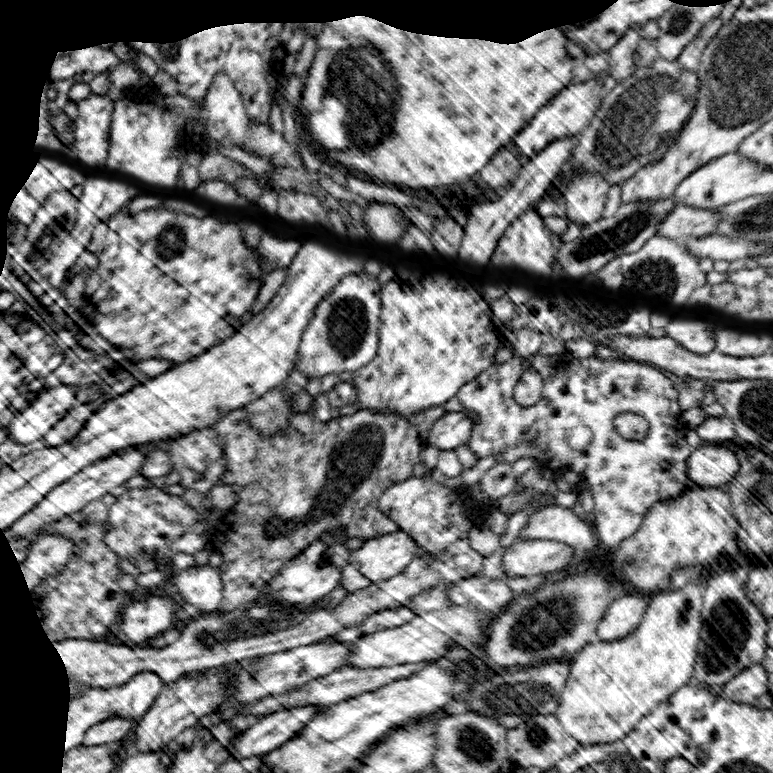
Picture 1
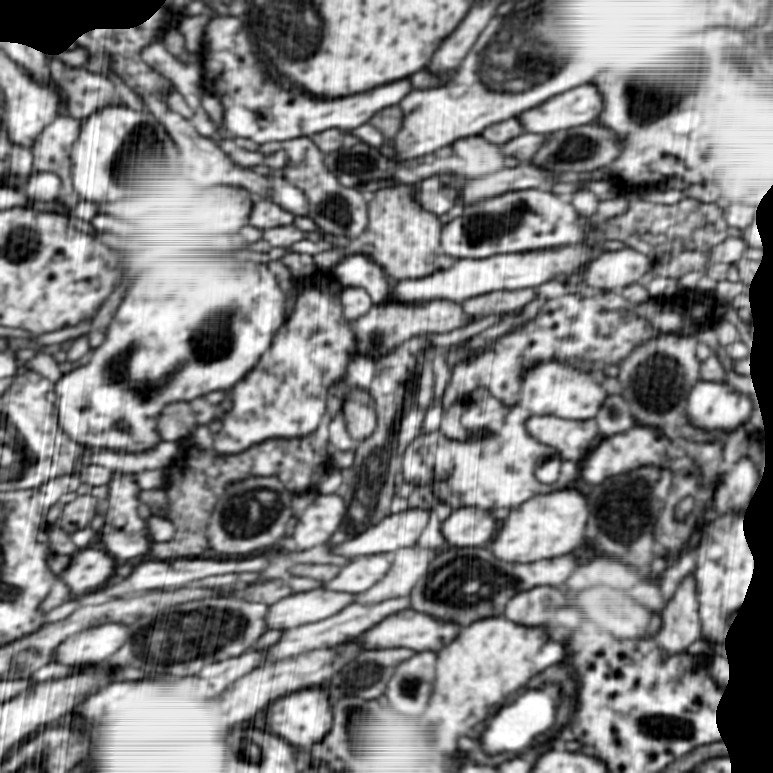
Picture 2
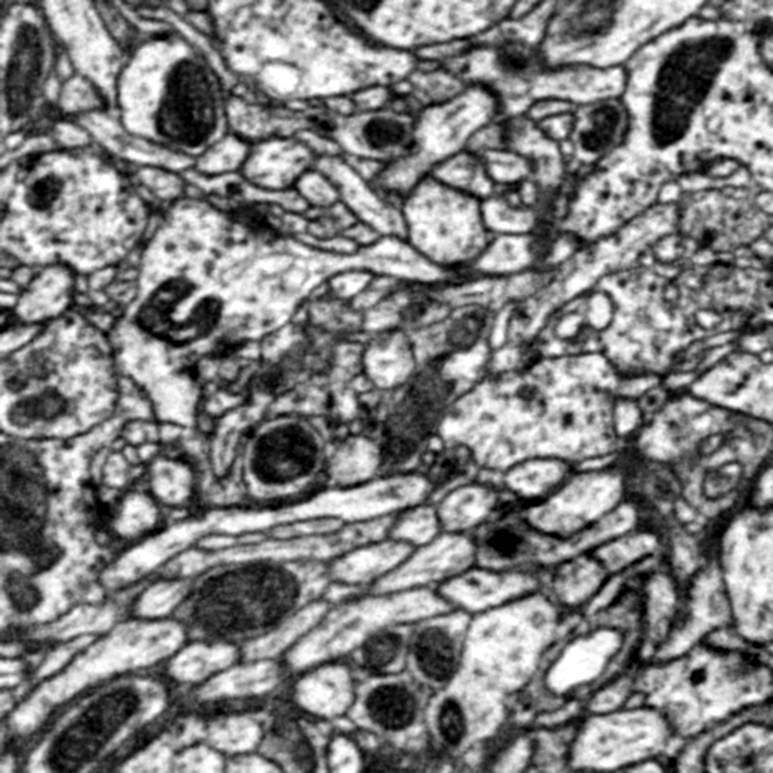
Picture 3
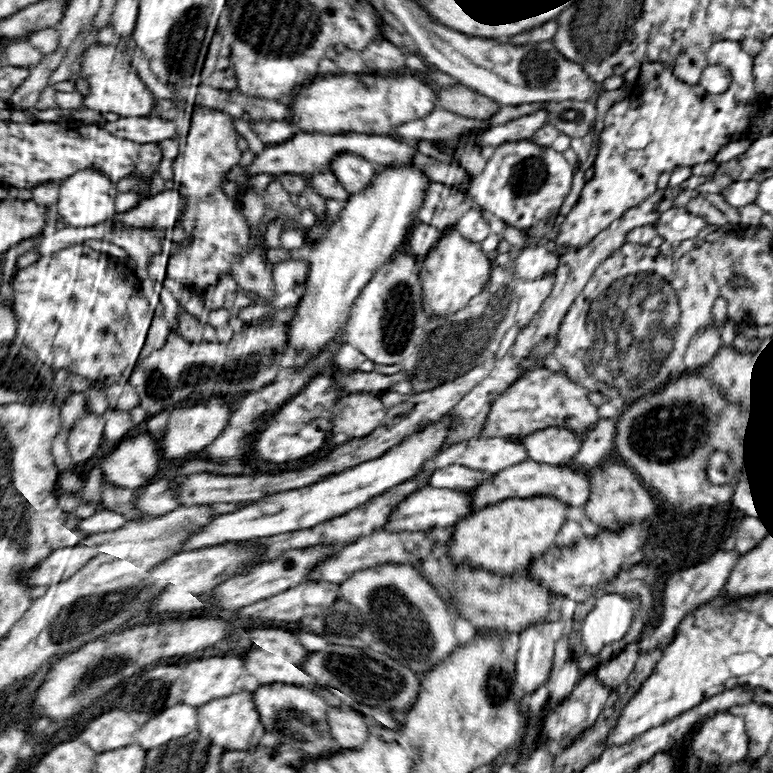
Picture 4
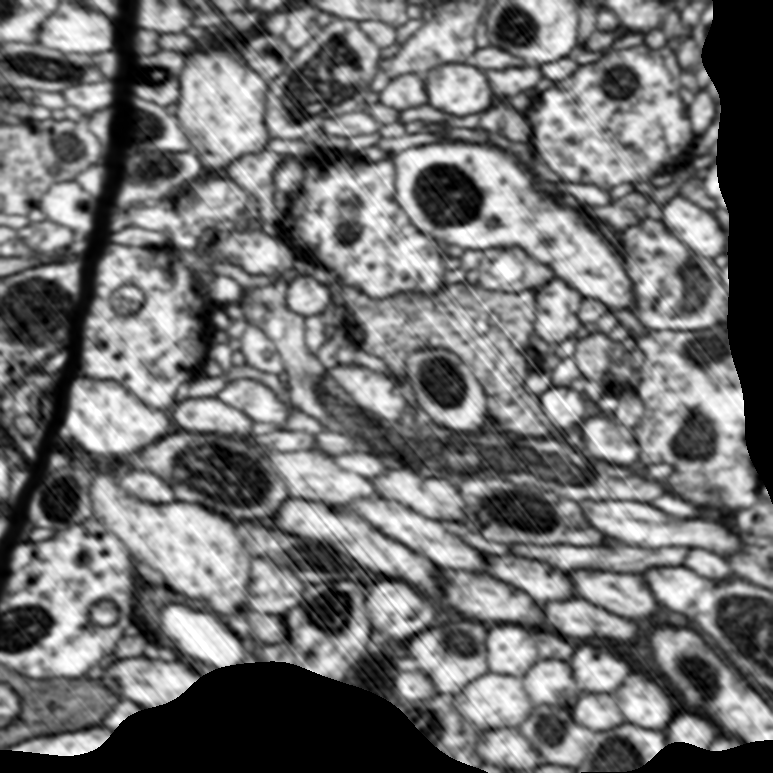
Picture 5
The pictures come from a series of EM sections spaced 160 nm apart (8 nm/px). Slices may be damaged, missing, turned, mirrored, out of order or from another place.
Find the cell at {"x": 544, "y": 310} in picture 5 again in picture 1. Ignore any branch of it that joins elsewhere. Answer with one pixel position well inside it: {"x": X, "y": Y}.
{"x": 195, "y": 453}

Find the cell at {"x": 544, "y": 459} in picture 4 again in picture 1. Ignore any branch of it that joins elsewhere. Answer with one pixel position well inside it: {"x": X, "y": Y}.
{"x": 526, "y": 558}

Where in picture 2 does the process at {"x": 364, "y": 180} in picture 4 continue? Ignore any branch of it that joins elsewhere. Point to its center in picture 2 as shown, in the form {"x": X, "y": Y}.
{"x": 265, "y": 215}

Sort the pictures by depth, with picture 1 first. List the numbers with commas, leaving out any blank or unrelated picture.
1, 5, 2, 3, 4

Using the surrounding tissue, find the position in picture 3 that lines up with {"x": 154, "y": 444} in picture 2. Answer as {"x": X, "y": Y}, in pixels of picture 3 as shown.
{"x": 184, "y": 392}

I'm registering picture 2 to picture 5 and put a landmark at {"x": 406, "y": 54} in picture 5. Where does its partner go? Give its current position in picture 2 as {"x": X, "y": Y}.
{"x": 246, "y": 179}

